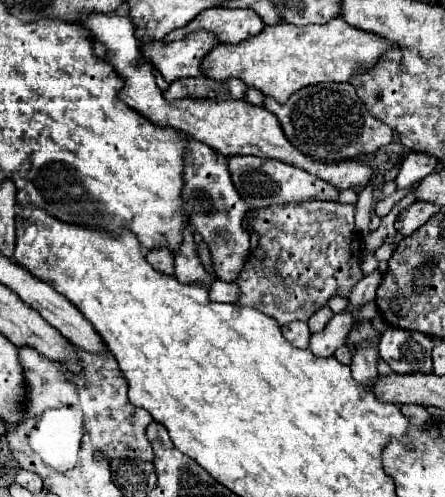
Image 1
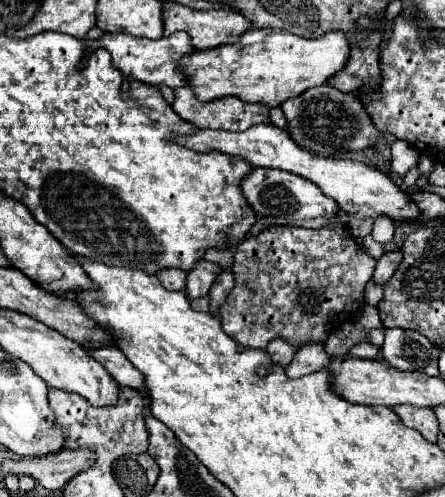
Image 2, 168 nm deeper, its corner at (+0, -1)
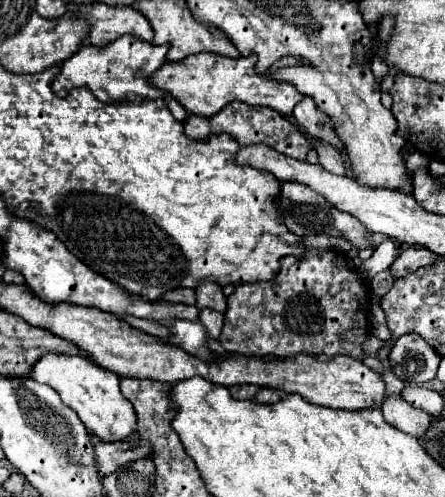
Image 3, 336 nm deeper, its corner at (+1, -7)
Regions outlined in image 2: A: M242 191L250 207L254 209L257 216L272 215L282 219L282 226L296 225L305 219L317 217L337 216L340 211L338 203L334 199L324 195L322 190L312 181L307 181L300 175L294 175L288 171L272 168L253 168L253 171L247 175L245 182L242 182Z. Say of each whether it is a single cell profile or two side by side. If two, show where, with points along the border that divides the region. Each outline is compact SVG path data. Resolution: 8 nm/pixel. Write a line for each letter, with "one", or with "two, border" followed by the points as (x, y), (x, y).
A: one

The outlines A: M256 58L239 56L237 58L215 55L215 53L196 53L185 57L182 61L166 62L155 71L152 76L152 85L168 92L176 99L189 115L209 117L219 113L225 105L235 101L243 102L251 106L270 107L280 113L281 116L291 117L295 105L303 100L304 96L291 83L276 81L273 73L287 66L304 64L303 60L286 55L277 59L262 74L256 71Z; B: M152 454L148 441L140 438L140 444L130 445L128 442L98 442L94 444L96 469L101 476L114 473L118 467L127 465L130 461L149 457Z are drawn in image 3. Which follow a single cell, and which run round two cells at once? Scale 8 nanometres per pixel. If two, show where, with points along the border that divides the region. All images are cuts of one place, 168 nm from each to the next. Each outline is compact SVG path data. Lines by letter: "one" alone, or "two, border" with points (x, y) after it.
A: one
B: one

